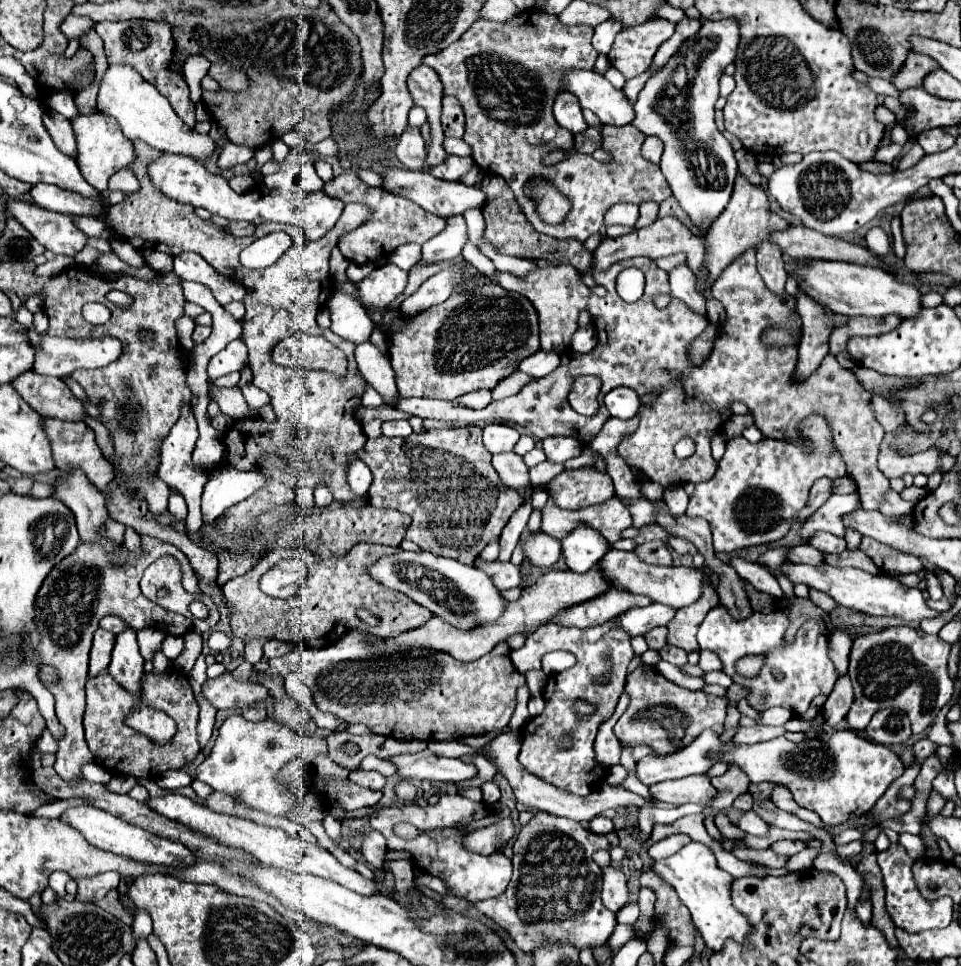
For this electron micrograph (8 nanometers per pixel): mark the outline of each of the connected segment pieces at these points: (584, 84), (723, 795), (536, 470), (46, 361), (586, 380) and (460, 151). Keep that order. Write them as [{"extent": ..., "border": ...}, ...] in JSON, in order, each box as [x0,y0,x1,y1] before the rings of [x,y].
[{"extent":[560,69,634,125],"border":[[[566,69],[560,77],[564,91],[572,93],[582,109],[594,111],[606,125],[626,125],[634,119],[634,109],[620,89],[614,89],[600,73]]]},{"extent":[710,763,750,811],"border":[[[736,763],[728,765],[728,771],[722,777],[712,777],[710,781],[720,791],[720,797],[714,799],[714,805],[712,805],[714,811],[728,809],[740,793],[748,791],[748,785],[750,785],[748,775],[740,767],[736,767]]]},{"extent":[529,463,562,488],"border":[[[538,463],[536,467],[529,468],[530,484],[535,488],[546,488],[546,485],[558,473],[562,473],[562,465],[552,465],[552,463]]]},{"extent":[26,329,122,377],"border":[[[28,329],[26,335],[30,335],[30,343],[34,347],[34,363],[32,371],[52,375],[52,377],[64,377],[70,375],[76,369],[96,369],[112,363],[122,353],[122,343],[114,337],[102,337],[102,339],[62,339],[52,337],[48,333],[38,333],[36,329]]]},{"extent":[568,377,600,415],"border":[[[578,377],[570,389],[568,401],[570,405],[582,413],[582,415],[594,415],[598,411],[598,391],[600,391],[600,379],[598,377]]]},{"extent":[444,137,470,157],"border":[[[446,137],[444,139],[444,151],[448,155],[458,155],[458,157],[470,157],[470,147],[462,139]]]}]

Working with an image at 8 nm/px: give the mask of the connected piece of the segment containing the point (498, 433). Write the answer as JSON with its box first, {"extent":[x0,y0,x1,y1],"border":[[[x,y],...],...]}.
{"extent":[484,423,520,453],"border":[[[490,423],[484,427],[484,445],[490,453],[514,451],[520,433],[506,423]]]}

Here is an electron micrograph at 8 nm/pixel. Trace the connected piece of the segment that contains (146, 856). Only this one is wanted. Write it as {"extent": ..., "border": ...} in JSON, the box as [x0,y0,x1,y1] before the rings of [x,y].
{"extent":[60,805,196,865],"border":[[[78,805],[78,807],[70,807],[66,809],[60,817],[62,823],[74,827],[76,831],[80,831],[86,841],[102,851],[112,851],[116,855],[124,855],[130,857],[134,861],[142,861],[142,863],[158,863],[158,865],[190,865],[196,861],[194,853],[190,849],[186,849],[182,843],[158,837],[150,831],[144,831],[140,827],[134,827],[118,817],[114,817],[112,813],[106,813],[102,809],[96,809],[92,805]]]}

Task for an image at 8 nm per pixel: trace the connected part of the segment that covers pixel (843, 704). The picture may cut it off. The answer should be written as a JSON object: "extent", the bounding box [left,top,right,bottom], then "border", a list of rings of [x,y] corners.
{"extent":[822,675,852,727],"border":[[[840,675],[834,691],[828,695],[828,699],[826,699],[824,707],[822,707],[822,715],[826,719],[826,725],[838,727],[842,723],[842,719],[846,717],[850,705],[852,705],[850,677],[848,675]]]}

